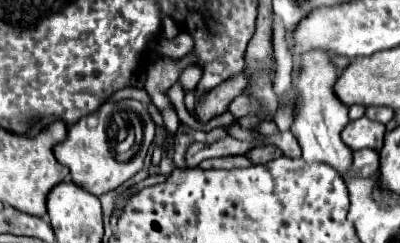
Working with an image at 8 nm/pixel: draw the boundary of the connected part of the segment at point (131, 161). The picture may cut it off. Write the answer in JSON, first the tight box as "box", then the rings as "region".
{"box":[54,100,154,196],"region":[[[108,100],[94,114],[80,118],[70,126],[64,142],[54,146],[54,156],[60,164],[70,168],[70,178],[84,190],[102,196],[128,178],[132,178],[144,164],[146,152],[154,140],[154,122],[138,100]]]}

